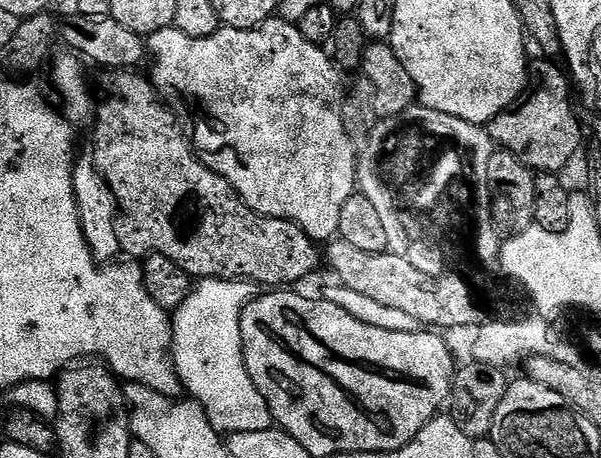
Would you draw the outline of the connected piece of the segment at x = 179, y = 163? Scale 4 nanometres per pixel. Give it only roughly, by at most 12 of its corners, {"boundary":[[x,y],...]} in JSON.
{"boundary":[[142,73],[103,74],[74,167],[95,260],[146,241],[199,279],[290,289],[296,224],[202,164]]}

